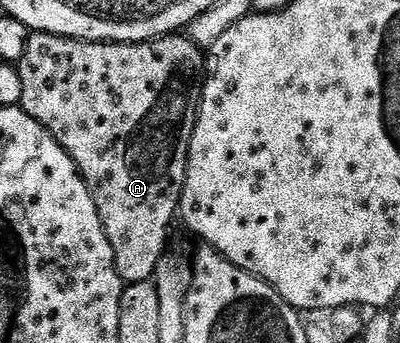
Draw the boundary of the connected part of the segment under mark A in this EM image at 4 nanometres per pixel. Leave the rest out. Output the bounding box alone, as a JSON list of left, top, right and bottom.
[17,31,204,284]

